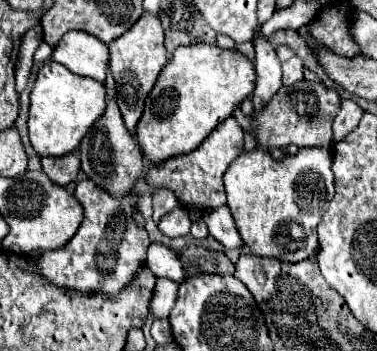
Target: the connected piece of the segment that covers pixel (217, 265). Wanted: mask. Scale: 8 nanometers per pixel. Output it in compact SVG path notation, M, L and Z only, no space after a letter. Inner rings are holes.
M184 247L180 251L186 275L190 273L218 273L218 275L232 275L234 273L234 265L232 261L220 253L220 251L210 251L204 247Z

